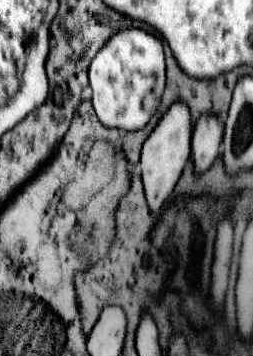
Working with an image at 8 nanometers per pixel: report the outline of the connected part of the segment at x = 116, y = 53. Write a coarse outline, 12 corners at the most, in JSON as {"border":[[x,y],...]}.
{"border":[[122,30],[94,56],[106,128],[142,130],[166,84],[162,40]]}

